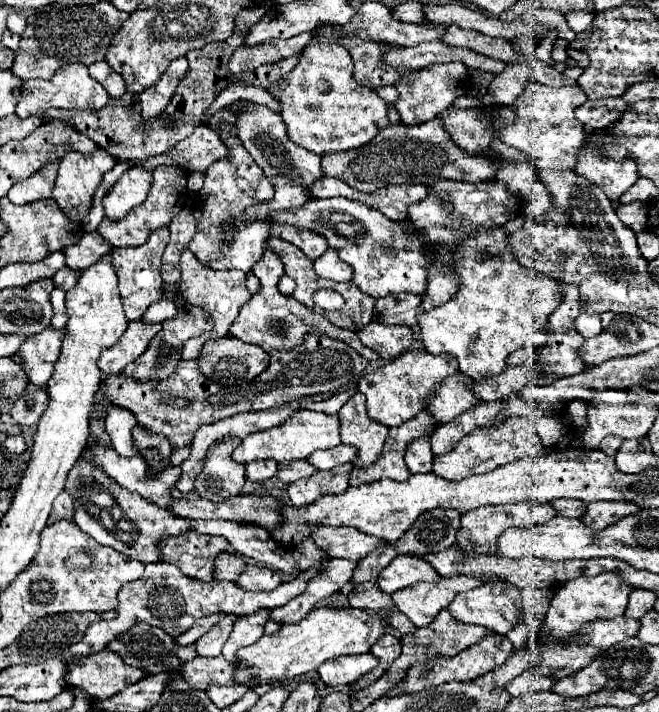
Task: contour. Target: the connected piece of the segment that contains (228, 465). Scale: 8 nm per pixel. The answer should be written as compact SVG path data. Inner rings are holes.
M225 439L209 451L207 463L195 479L195 489L203 499L217 503L241 493L245 483L245 465L231 459L231 453L239 443L241 441L237 439Z

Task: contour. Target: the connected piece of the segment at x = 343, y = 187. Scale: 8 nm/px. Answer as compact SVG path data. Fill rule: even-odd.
M321 177L311 185L311 197L323 199L323 197L347 197L357 201L359 193L355 189L351 189L347 183L335 179L335 177Z

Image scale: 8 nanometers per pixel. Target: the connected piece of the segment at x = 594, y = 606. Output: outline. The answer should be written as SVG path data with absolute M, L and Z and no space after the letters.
M601 573L597 577L577 577L573 581L563 583L559 589L555 589L555 595L549 603L549 611L543 621L543 635L539 641L545 643L549 637L555 641L571 641L571 637L575 637L575 633L579 633L583 625L623 615L631 591L633 589L621 583L615 573Z

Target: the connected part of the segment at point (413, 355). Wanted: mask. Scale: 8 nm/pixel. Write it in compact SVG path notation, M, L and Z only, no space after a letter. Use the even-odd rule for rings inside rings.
M405 351L391 363L379 367L373 373L367 373L359 379L359 391L367 397L367 413L371 419L395 427L403 421L409 421L419 411L427 407L427 401L435 393L435 389L443 383L443 379L455 375L457 361L451 355L431 355L427 351Z

